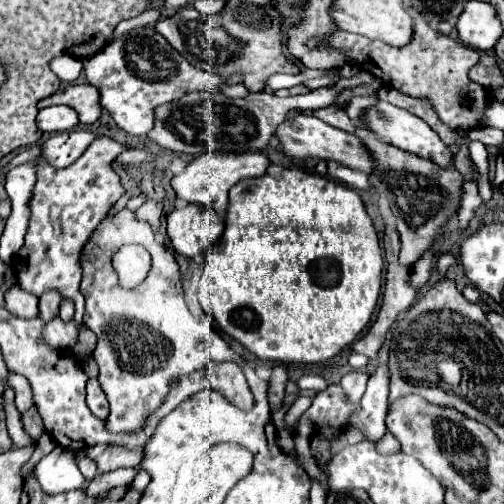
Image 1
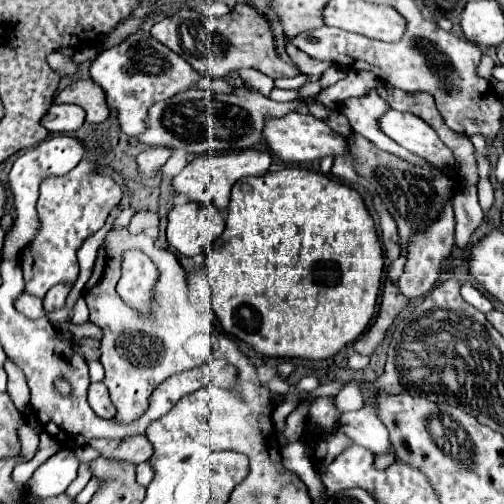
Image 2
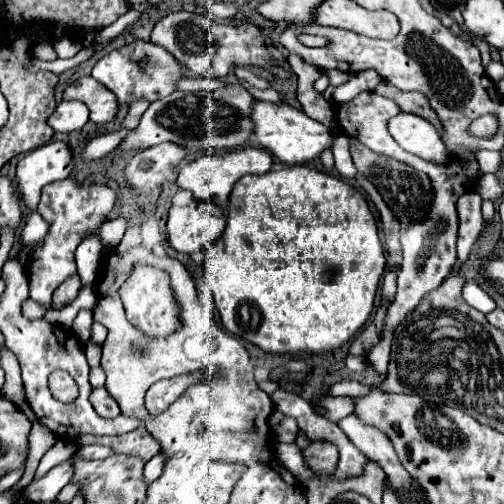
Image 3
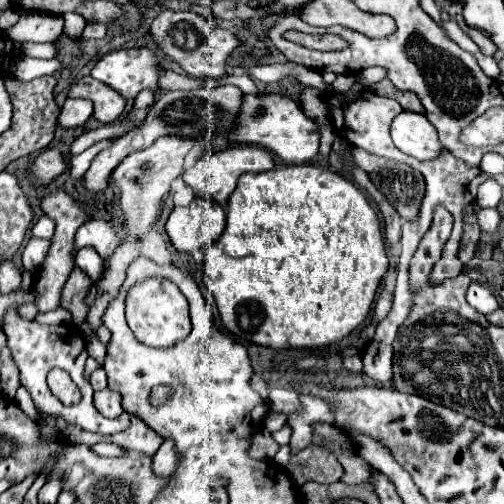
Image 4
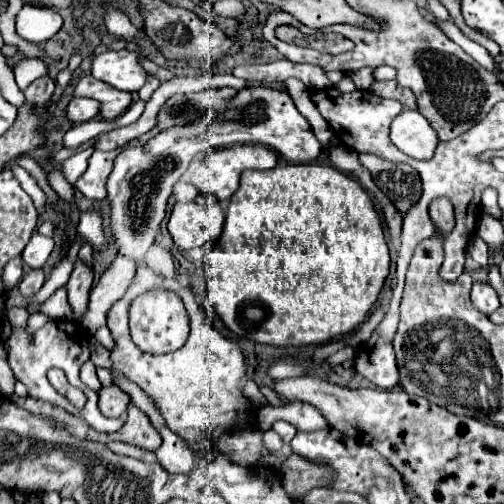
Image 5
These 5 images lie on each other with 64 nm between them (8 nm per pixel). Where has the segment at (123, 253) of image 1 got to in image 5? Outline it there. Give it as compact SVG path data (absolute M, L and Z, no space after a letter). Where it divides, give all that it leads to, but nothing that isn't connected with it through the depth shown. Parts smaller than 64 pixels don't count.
M154 290L138 296L130 308L130 332L134 344L144 352L166 354L182 348L188 338L188 314L182 300L168 290Z

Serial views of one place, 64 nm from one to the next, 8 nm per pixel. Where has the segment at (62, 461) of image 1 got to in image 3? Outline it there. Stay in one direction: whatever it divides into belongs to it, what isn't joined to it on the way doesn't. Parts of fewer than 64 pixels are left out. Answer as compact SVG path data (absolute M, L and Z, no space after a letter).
M62 462L54 466L44 478L32 480L30 486L26 488L26 494L30 500L56 500L58 492L72 480L72 464Z

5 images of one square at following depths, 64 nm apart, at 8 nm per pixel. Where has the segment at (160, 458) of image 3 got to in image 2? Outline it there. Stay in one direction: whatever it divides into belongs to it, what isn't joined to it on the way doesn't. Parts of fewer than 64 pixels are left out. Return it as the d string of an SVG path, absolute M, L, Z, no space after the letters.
M144 462L136 468L136 478L138 478L138 484L142 486L148 486L154 478L154 470L152 470L152 464L150 462Z

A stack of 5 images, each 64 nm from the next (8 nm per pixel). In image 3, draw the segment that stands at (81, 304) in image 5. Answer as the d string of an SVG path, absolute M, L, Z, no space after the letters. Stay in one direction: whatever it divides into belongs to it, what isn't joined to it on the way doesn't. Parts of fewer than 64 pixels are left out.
M70 276L64 284L60 284L60 288L54 292L54 302L52 302L52 308L62 308L66 304L70 304L78 292L82 288L82 282L80 282L80 276Z

